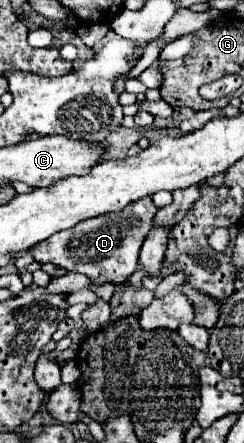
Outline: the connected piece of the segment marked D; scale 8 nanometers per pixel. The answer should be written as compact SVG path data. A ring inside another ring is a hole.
M144 197L142 201L126 205L126 209L118 213L92 217L90 221L74 225L72 229L58 231L46 241L34 245L30 253L38 263L52 263L66 271L86 275L92 281L92 285L124 285L130 279L130 275L138 269L138 253L148 231L152 229L152 219L156 211L158 207L152 203L152 197Z

